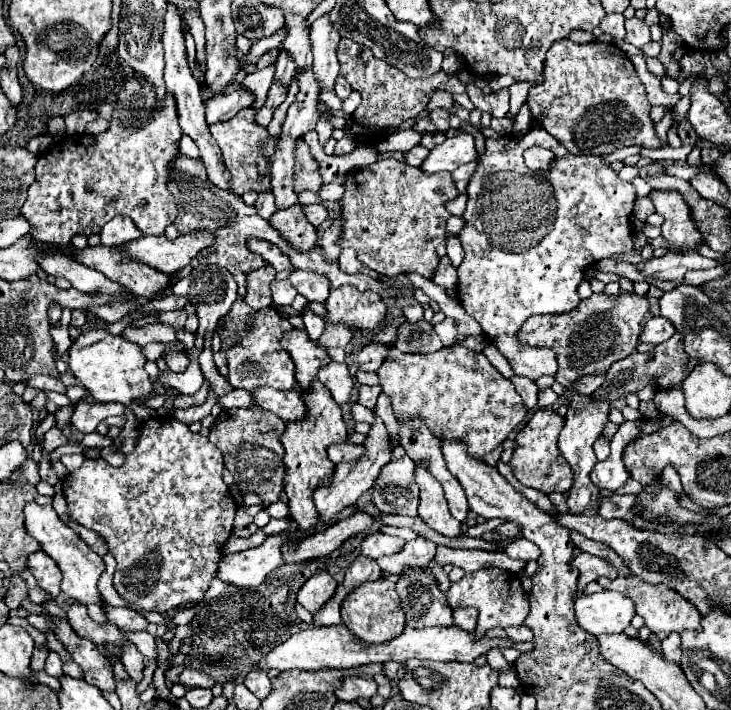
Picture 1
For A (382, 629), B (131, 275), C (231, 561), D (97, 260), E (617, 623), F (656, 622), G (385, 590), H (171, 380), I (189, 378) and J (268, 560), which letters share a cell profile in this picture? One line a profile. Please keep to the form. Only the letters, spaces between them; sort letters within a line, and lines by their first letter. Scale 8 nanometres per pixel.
A G
B D
C J
E
F
H I

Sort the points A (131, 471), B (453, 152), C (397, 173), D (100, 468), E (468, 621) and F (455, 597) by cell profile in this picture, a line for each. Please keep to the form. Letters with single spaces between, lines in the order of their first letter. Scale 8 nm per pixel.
A D
B
C
E
F

